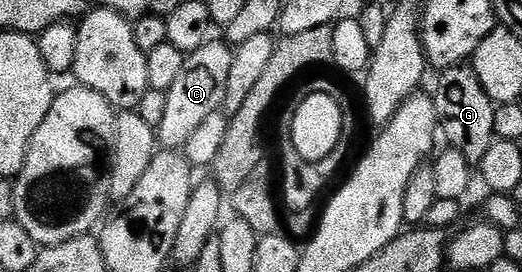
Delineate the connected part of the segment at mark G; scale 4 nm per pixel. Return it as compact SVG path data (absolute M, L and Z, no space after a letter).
M465 64L451 66L439 76L437 90L433 92L435 109L441 121L441 132L445 134L452 149L461 151L468 163L478 164L495 141L493 116L496 105L485 92L471 67Z

